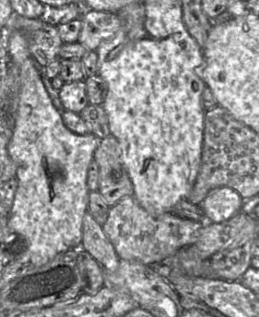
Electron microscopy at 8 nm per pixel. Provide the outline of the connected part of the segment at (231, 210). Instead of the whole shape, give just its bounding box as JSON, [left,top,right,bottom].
[199,187,243,223]

